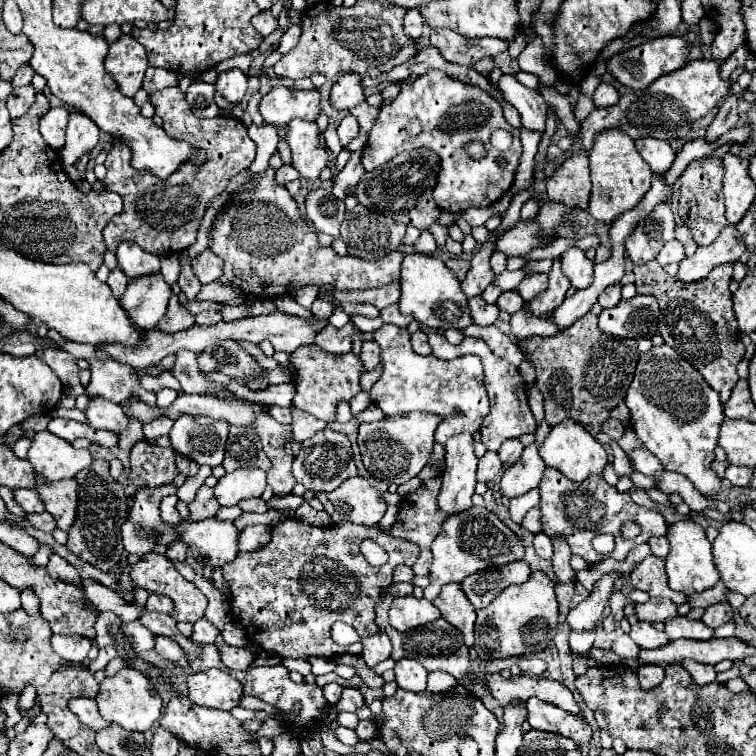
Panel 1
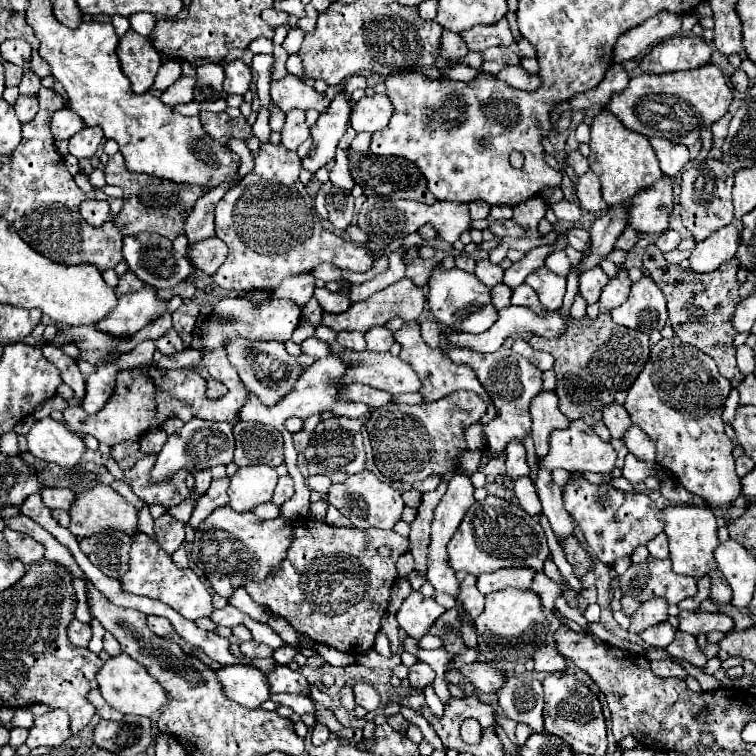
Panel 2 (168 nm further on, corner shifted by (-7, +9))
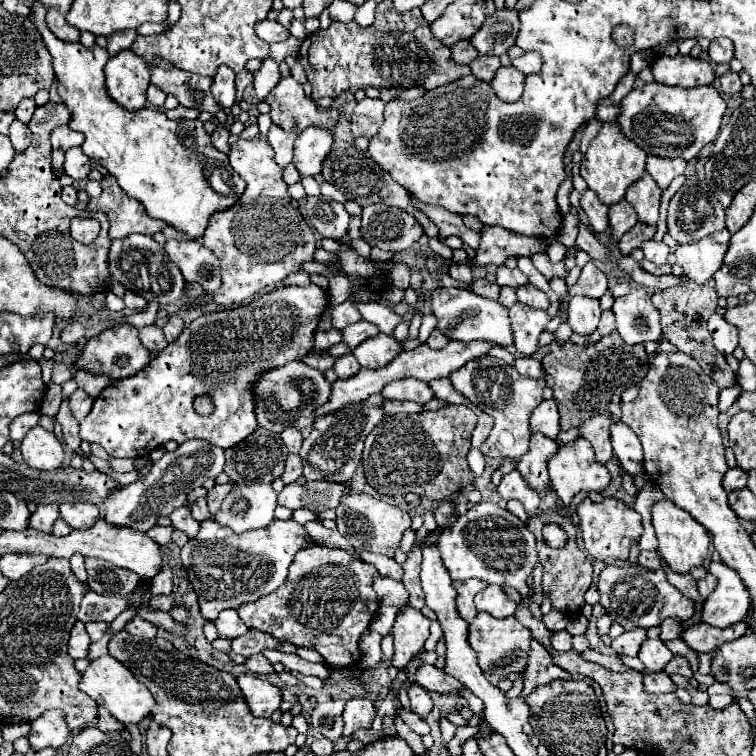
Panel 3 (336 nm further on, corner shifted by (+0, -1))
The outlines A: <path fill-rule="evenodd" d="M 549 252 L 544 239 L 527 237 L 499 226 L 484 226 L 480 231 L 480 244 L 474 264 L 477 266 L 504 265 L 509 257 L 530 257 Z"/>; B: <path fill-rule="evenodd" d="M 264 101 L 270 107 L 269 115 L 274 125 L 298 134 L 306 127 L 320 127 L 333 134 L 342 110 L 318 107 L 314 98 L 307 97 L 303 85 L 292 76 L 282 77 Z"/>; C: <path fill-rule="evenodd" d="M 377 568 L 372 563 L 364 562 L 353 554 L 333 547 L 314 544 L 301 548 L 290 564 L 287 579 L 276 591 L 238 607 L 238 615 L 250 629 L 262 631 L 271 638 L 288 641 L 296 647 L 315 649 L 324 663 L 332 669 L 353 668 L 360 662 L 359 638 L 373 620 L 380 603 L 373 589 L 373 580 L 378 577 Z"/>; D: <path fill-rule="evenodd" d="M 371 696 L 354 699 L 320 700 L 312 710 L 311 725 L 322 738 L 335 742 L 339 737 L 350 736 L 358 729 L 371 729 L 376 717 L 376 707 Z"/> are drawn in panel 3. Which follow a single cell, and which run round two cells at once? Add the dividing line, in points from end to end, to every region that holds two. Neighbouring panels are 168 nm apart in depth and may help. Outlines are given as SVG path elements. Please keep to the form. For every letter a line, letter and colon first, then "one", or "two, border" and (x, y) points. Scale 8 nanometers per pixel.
A: one
B: one
C: one
D: two, border (346, 702), (341, 711), (344, 735)

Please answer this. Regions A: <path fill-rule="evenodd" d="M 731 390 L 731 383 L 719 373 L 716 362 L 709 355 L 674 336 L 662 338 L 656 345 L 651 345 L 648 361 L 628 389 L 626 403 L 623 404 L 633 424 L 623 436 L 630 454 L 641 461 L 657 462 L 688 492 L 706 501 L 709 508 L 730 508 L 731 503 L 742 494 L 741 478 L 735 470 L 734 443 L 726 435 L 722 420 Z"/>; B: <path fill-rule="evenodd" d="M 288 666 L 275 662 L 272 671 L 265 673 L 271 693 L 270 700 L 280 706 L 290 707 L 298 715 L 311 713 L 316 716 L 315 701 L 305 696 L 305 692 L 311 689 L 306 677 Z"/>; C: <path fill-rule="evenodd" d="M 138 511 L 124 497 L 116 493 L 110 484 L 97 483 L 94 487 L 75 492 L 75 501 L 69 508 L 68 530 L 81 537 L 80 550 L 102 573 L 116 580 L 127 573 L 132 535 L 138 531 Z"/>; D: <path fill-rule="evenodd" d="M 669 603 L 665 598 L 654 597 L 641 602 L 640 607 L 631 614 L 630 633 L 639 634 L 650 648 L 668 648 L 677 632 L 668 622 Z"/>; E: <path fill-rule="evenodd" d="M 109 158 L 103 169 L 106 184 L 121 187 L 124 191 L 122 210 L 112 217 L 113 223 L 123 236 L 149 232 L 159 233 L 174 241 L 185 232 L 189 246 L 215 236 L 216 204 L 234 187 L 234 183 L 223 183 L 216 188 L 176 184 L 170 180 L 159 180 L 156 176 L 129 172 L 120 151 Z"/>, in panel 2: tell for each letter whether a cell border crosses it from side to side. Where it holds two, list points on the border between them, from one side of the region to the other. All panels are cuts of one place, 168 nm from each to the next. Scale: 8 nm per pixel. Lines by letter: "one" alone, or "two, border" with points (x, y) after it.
A: two, border (633, 424), (637, 424), (651, 439), (656, 449), (656, 461)
B: two, border (271, 694), (280, 692), (304, 694)
C: two, border (131, 536), (126, 532), (111, 529), (94, 532), (82, 538)
D: two, border (667, 621), (652, 624), (638, 633)
E: two, border (211, 189), (194, 204), (185, 219), (184, 231)

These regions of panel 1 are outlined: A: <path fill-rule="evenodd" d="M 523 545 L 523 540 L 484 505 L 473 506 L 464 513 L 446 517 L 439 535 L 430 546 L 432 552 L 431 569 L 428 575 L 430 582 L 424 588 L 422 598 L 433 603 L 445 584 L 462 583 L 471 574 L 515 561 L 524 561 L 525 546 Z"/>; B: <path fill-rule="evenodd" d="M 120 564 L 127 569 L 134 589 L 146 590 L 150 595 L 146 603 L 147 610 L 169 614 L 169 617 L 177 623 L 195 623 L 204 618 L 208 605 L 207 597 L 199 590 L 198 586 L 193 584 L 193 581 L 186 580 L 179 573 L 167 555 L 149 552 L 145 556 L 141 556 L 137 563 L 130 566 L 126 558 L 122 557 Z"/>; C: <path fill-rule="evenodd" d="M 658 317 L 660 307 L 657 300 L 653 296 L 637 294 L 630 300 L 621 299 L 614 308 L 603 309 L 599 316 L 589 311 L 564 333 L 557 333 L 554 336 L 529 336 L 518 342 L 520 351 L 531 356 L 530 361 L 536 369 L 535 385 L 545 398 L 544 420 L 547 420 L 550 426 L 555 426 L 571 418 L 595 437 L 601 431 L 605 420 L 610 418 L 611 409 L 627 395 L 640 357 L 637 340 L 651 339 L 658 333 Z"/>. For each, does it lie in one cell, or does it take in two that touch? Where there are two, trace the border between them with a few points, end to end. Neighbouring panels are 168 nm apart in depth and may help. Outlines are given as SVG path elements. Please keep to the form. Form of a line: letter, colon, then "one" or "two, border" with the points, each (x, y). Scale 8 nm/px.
A: one
B: two, border (149, 594), (158, 593), (161, 596), (166, 596), (173, 604), (169, 614)
C: two, border (598, 316), (597, 326), (604, 333), (637, 339)

